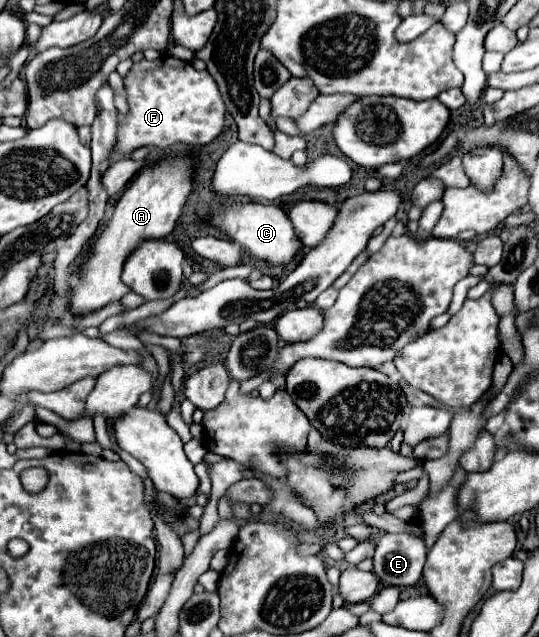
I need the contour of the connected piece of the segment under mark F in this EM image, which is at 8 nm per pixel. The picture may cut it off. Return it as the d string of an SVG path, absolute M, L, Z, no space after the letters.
M171 56L151 62L143 58L131 66L123 82L129 110L121 118L117 142L113 146L119 156L127 156L143 146L161 150L179 142L203 146L213 142L223 132L225 104L213 76L207 70L197 72L189 62Z

